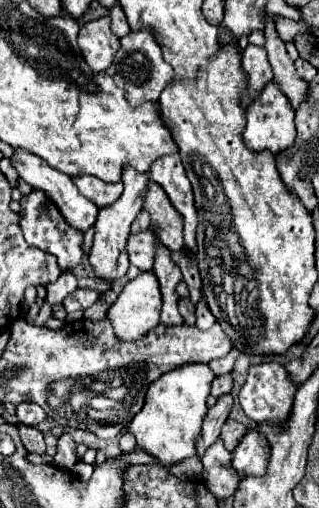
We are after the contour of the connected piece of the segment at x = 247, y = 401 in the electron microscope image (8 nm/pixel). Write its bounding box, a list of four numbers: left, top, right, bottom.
[239,361,297,421]

